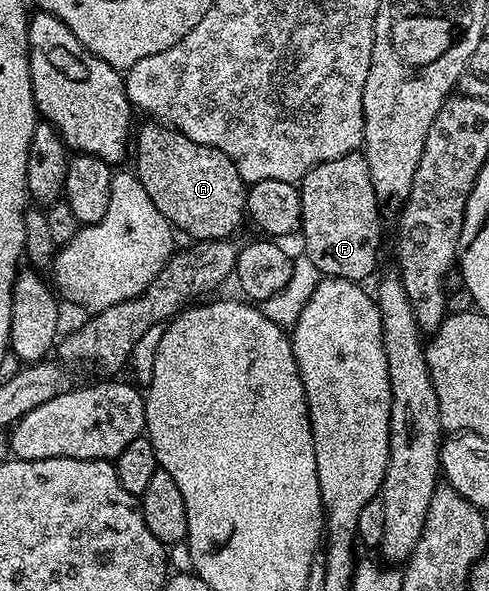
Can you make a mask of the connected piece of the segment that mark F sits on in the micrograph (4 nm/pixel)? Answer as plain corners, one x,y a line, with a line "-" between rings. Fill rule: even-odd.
363,154
343,155
334,161
326,161
310,169
298,184
300,188
300,231
304,235
303,254
320,270
321,276
330,279
364,281
376,267
380,255
380,214
382,208
376,199
374,185
370,181
370,169

